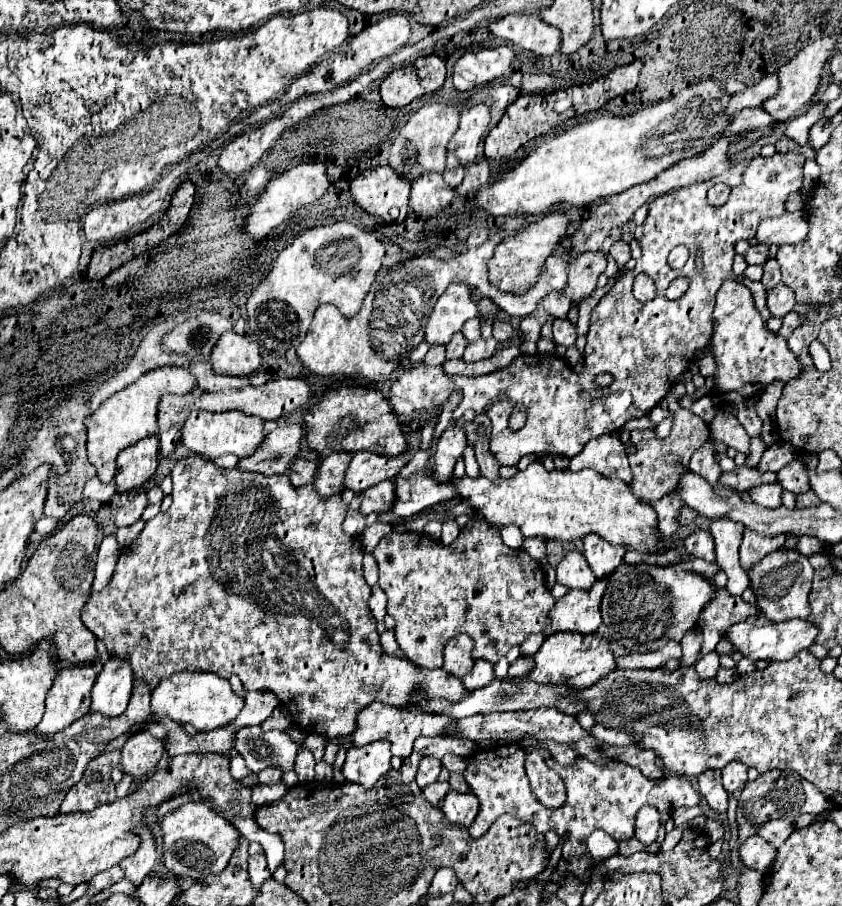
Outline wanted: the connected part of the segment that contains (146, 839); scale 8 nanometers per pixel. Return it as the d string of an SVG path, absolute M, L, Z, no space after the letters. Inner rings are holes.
M139 821L131 831L141 837L139 849L131 857L123 859L119 865L123 867L127 879L131 879L133 883L141 883L139 879L143 879L151 873L151 869L155 865L155 859L157 859L155 839L153 839L153 835L149 831L149 825L145 821Z

